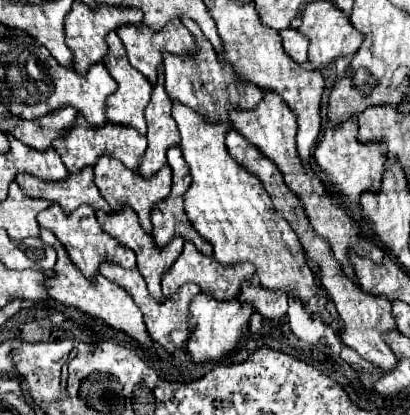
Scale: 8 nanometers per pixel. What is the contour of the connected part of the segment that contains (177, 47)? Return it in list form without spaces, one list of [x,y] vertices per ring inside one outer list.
[[[171,19],[167,23],[167,27],[163,27],[161,31],[153,31],[147,25],[139,25],[139,27],[137,25],[123,25],[117,29],[117,33],[127,49],[131,65],[139,73],[143,73],[151,83],[155,83],[155,79],[157,79],[157,67],[163,63],[163,51],[169,51],[173,55],[195,55],[195,41],[179,19]]]

